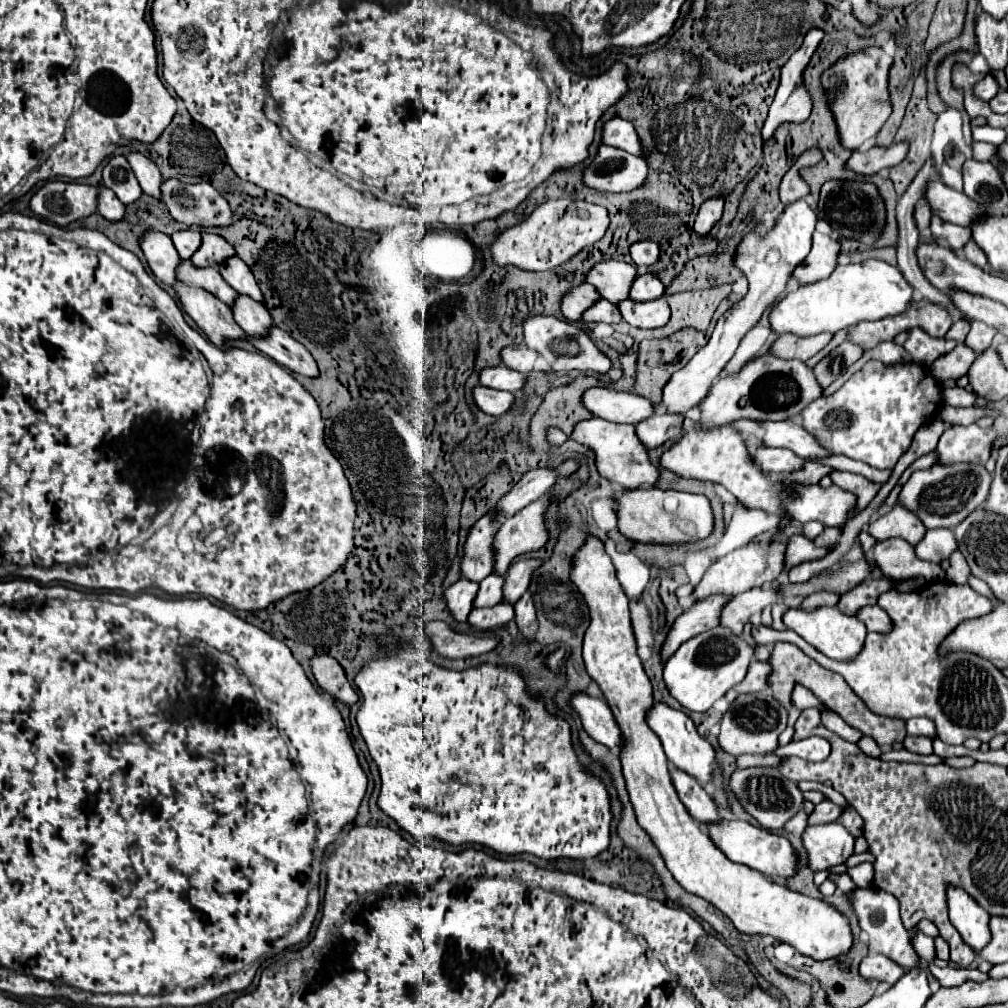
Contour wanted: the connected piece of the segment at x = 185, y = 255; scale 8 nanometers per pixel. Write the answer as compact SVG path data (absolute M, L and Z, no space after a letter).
M196 229L176 231L172 235L172 243L182 259L190 259L192 253L198 251L198 247L200 247L200 231L196 231Z

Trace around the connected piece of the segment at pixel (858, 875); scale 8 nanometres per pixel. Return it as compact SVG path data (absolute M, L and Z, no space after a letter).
M864 862L852 867L852 869L847 870L847 874L852 877L852 881L866 889L866 887L872 887L872 879L874 879L874 867L871 863Z

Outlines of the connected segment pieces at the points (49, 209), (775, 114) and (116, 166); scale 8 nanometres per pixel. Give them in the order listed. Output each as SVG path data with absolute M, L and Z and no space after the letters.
M48 181L34 193L30 209L40 219L66 227L98 211L98 189L82 183Z
M810 29L810 33L806 33L806 37L804 37L802 47L800 47L800 49L790 57L790 61L782 67L780 87L778 87L778 91L776 91L774 103L772 103L772 107L770 107L770 113L768 113L768 117L766 117L766 123L764 123L764 127L762 127L762 139L764 139L764 143L774 137L774 131L776 131L782 123L802 123L802 121L806 121L806 119L810 117L810 113L812 113L812 95L810 95L808 89L804 89L802 75L804 75L804 69L808 67L812 55L814 55L814 51L818 49L822 37L824 37L822 29Z
M116 155L106 163L106 167L104 167L104 187L112 189L124 205L138 201L140 195L142 195L142 189L140 189L138 181L136 181L136 177L130 169L130 163L122 155Z

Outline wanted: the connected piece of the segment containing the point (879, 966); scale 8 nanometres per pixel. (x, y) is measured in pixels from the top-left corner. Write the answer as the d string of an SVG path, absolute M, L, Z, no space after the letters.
M868 955L864 957L864 961L860 963L860 973L866 979L878 981L878 983L888 983L894 985L902 975L904 975L904 967L900 967L898 963L894 963L890 957L886 955Z

